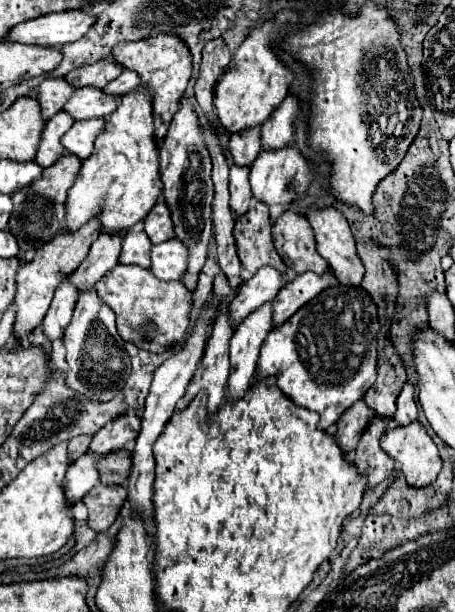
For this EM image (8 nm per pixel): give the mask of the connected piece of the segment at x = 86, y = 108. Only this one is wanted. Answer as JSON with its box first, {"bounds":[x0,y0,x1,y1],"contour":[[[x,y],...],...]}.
{"bounds":[64,88,118,122],"contour":[[[80,88],[72,94],[72,98],[64,104],[64,112],[68,112],[76,122],[90,118],[104,118],[116,110],[118,98],[104,94],[96,88]]]}

